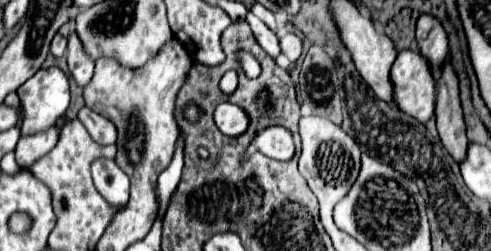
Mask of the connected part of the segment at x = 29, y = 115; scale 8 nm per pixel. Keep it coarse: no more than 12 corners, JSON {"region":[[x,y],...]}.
{"region":[[58,66],[40,68],[16,92],[22,136],[52,128],[70,102]]}

